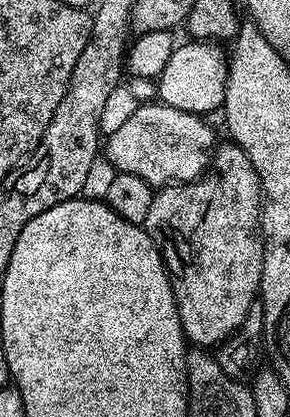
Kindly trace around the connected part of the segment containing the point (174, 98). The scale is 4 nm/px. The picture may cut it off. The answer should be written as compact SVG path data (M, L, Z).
M195 39L187 43L177 44L170 63L162 67L162 75L155 82L156 92L163 104L178 107L178 111L209 115L223 106L230 61L219 44Z

